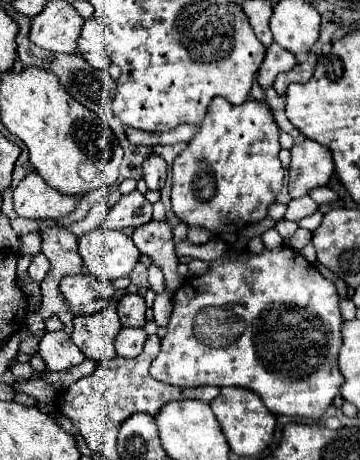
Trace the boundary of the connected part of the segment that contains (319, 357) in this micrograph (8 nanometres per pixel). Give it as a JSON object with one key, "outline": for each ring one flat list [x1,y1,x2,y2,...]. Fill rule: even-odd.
{"outline":[[276,247,272,251,266,249,260,255,224,255,210,263,206,275,188,277,174,293,174,311,168,333,162,339,158,357,152,361,150,375,176,387,244,387,258,393,274,415,320,419,344,383,336,363,342,345,342,323,336,285,322,277,298,251]]}

